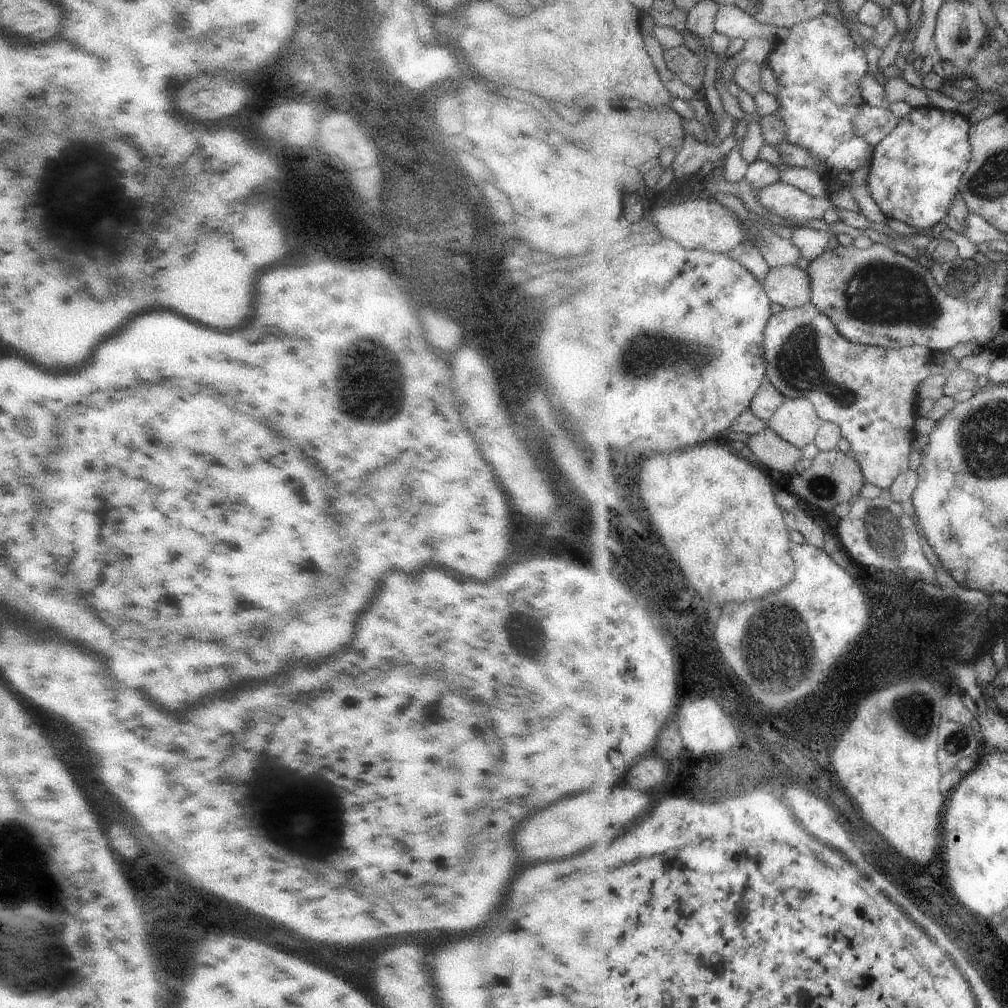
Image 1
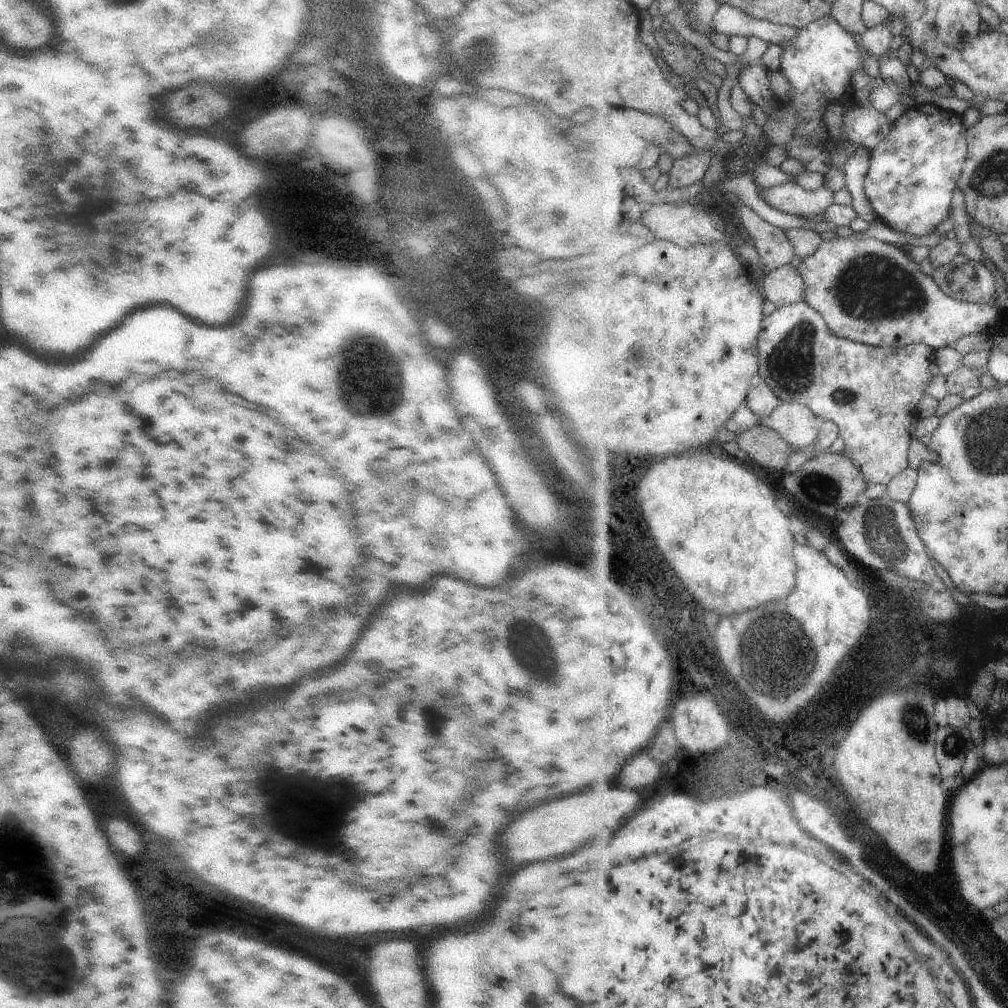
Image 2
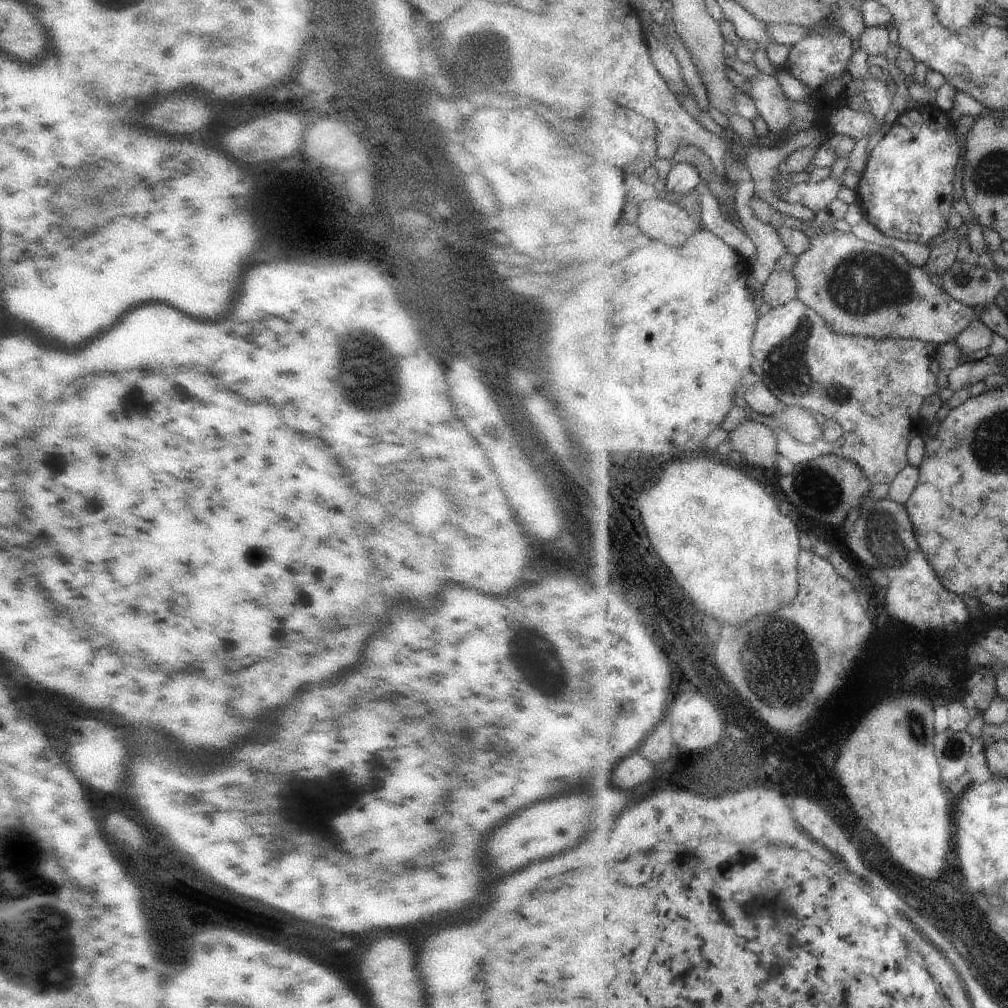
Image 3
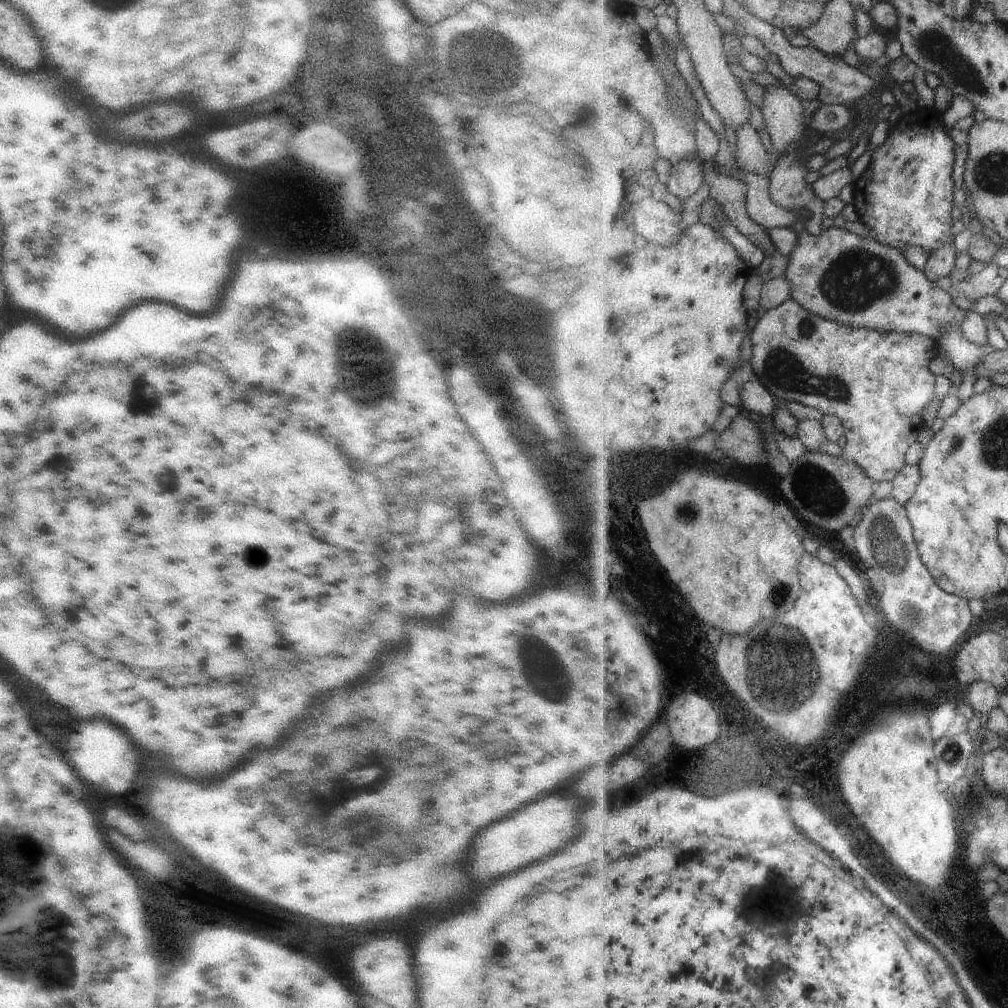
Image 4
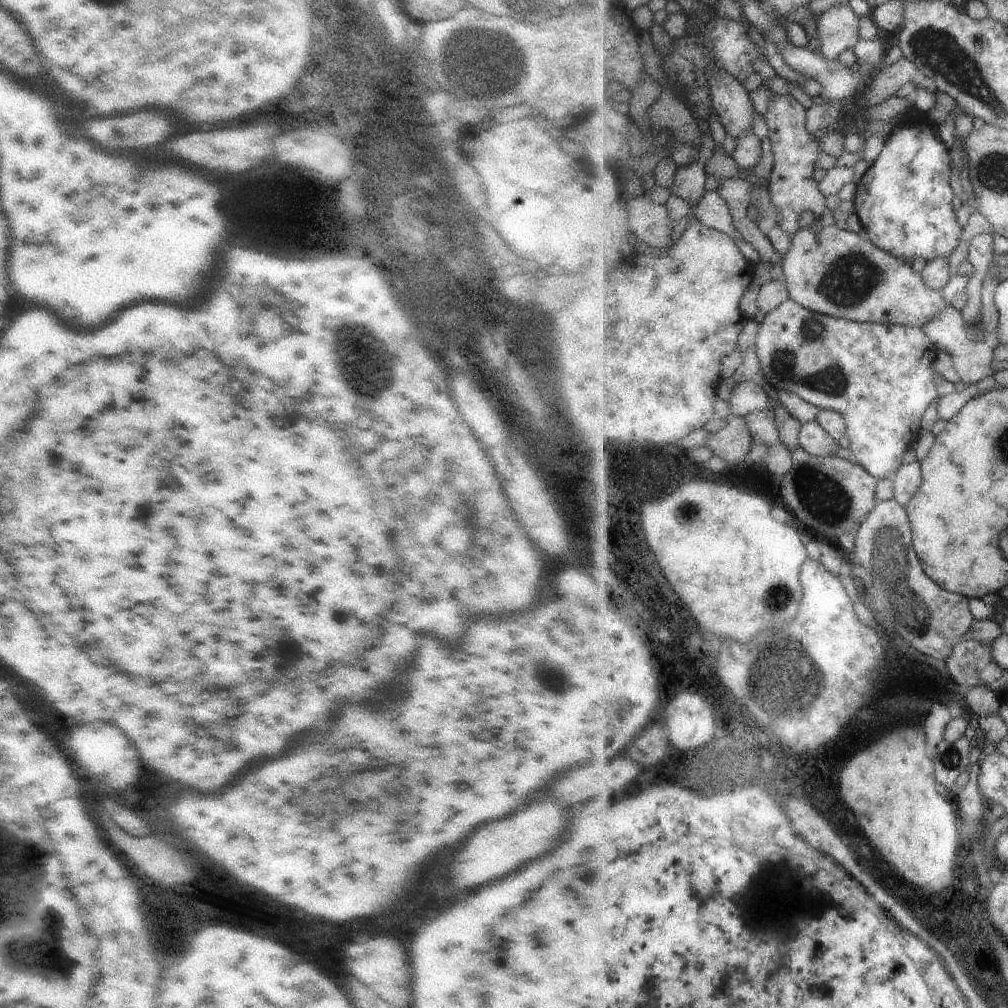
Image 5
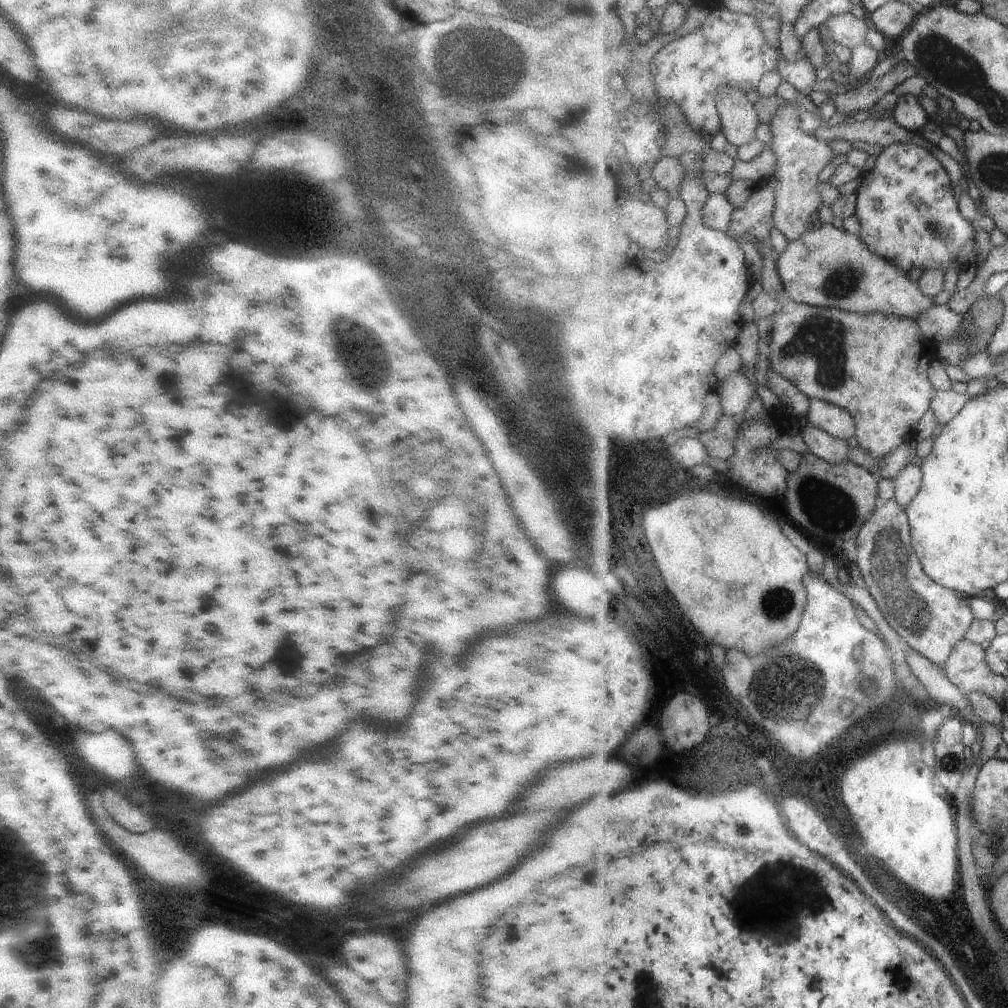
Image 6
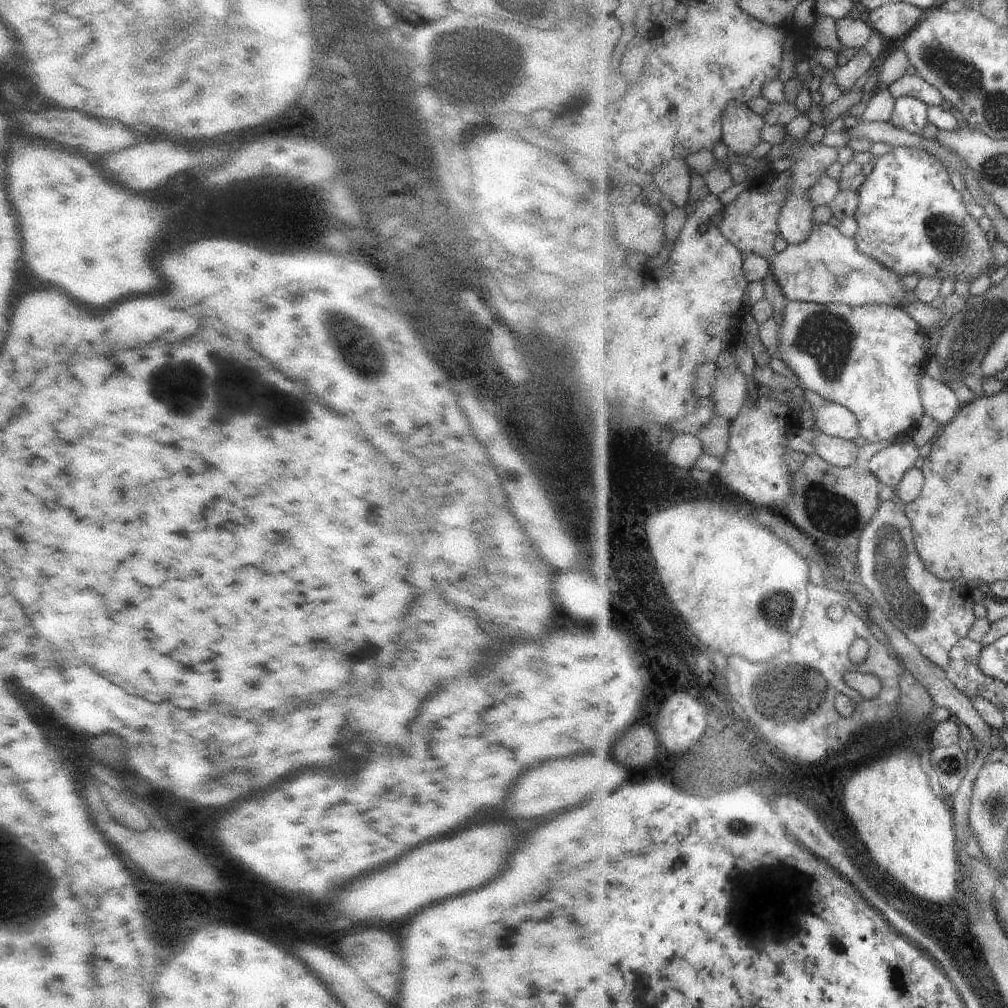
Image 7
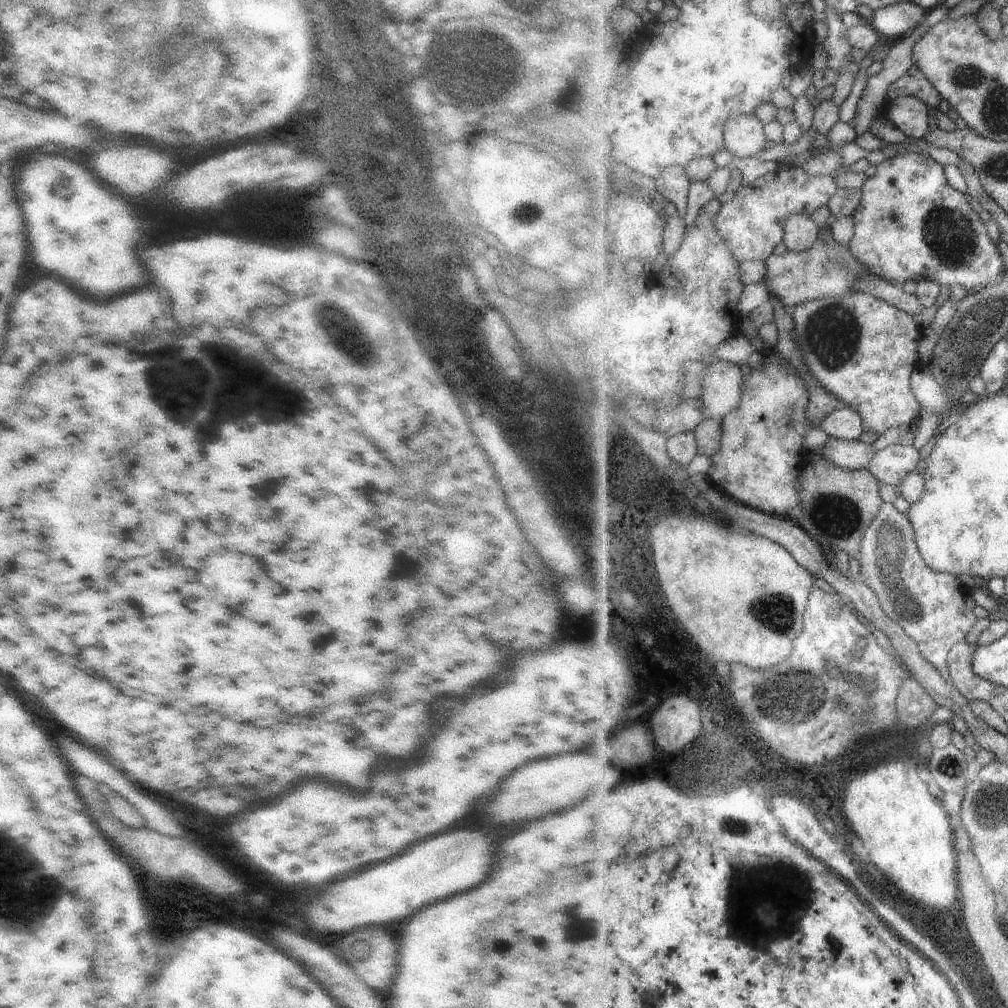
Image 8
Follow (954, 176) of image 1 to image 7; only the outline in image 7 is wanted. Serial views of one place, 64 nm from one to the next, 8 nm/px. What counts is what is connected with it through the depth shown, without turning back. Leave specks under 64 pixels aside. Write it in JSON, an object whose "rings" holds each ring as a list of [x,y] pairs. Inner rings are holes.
{"rings":[[[894,147],[888,154],[875,162],[874,169],[866,177],[858,191],[859,207],[854,218],[859,222],[855,242],[863,254],[883,262],[895,274],[906,277],[909,274],[947,277],[954,275],[956,281],[976,282],[979,276],[997,268],[991,252],[993,242],[985,234],[986,224],[967,214],[961,192],[957,192],[949,181],[948,169],[930,153],[916,147]]]}

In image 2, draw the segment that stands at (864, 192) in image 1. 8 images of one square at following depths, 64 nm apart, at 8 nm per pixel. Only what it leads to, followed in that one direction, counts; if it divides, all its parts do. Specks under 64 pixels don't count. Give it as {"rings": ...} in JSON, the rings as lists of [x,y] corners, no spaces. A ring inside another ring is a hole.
{"rings":[[[858,147],[846,160],[842,167],[844,172],[844,188],[847,188],[853,196],[853,210],[860,220],[872,223],[878,218],[870,201],[864,193],[864,179],[870,167],[870,150],[866,147]]]}

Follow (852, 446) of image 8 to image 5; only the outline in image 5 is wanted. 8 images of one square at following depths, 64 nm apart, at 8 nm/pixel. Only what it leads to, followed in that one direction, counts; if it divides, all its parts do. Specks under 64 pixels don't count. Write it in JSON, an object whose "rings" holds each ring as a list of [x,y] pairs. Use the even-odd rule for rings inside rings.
{"rings":[[[816,419],[803,424],[798,443],[812,456],[836,456],[841,450],[841,444],[833,440]]]}

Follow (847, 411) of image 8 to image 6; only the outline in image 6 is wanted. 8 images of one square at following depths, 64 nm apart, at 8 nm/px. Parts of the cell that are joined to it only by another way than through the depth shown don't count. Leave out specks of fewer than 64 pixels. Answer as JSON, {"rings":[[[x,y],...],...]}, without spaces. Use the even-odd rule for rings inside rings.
{"rings":[[[811,399],[809,402],[809,424],[823,429],[837,439],[847,440],[851,436],[855,437],[855,420],[847,410],[821,399]]]}

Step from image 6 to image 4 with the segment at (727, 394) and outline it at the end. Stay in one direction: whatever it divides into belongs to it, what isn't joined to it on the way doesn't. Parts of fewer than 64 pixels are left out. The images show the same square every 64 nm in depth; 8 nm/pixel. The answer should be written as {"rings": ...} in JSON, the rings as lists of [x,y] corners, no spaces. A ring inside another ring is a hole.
{"rings":[[[757,378],[746,382],[739,391],[742,408],[762,417],[773,416],[774,410],[780,404],[780,401]]]}

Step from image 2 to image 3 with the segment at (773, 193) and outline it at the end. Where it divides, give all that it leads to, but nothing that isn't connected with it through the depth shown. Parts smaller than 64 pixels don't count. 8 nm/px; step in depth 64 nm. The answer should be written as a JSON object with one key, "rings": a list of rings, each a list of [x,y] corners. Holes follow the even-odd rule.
{"rings":[[[827,178],[817,184],[801,183],[789,186],[787,190],[781,190],[777,199],[789,204],[799,203],[817,214],[838,198],[843,188],[843,178]]]}

